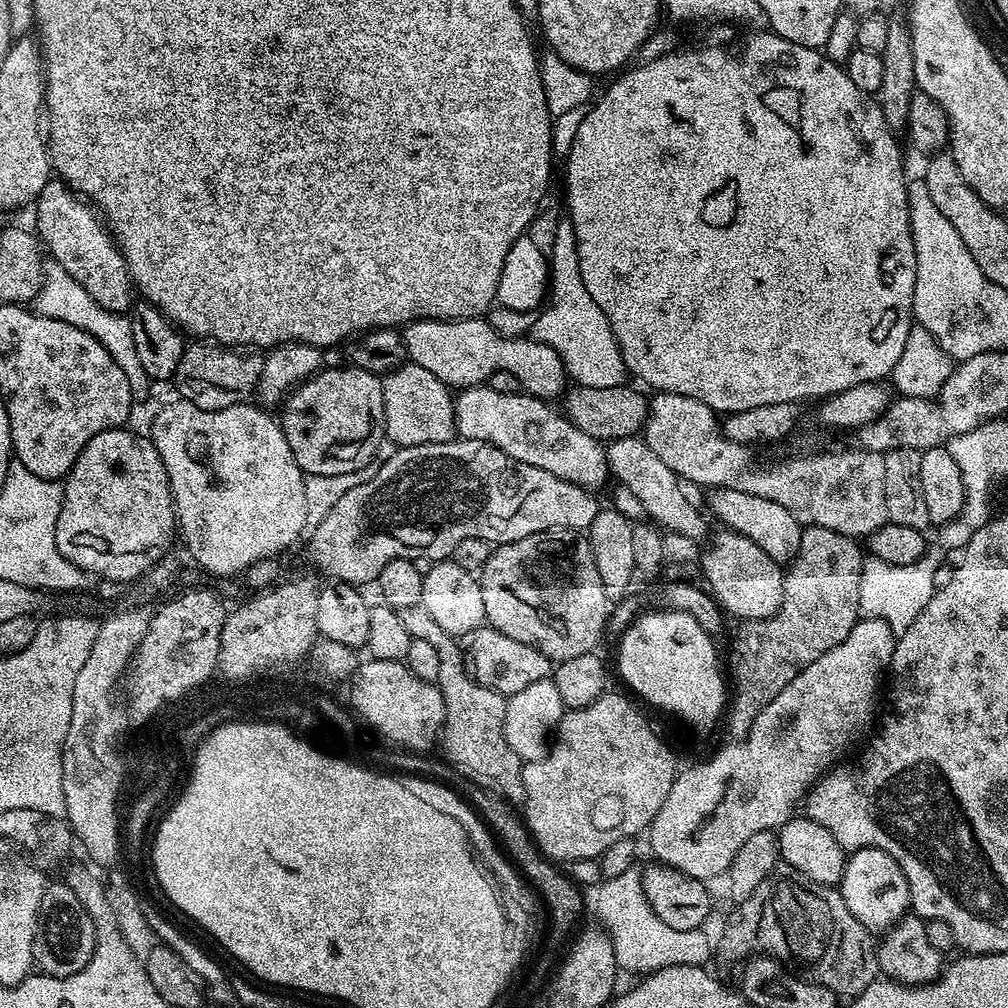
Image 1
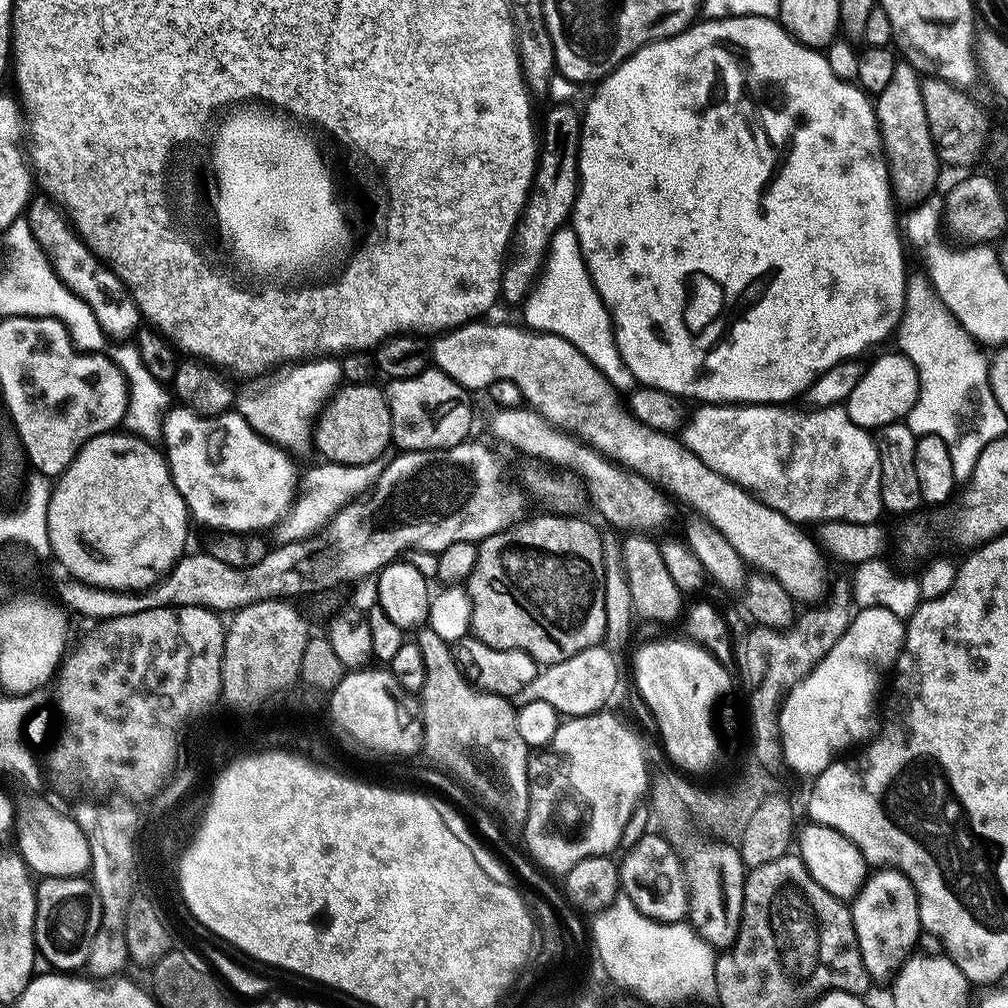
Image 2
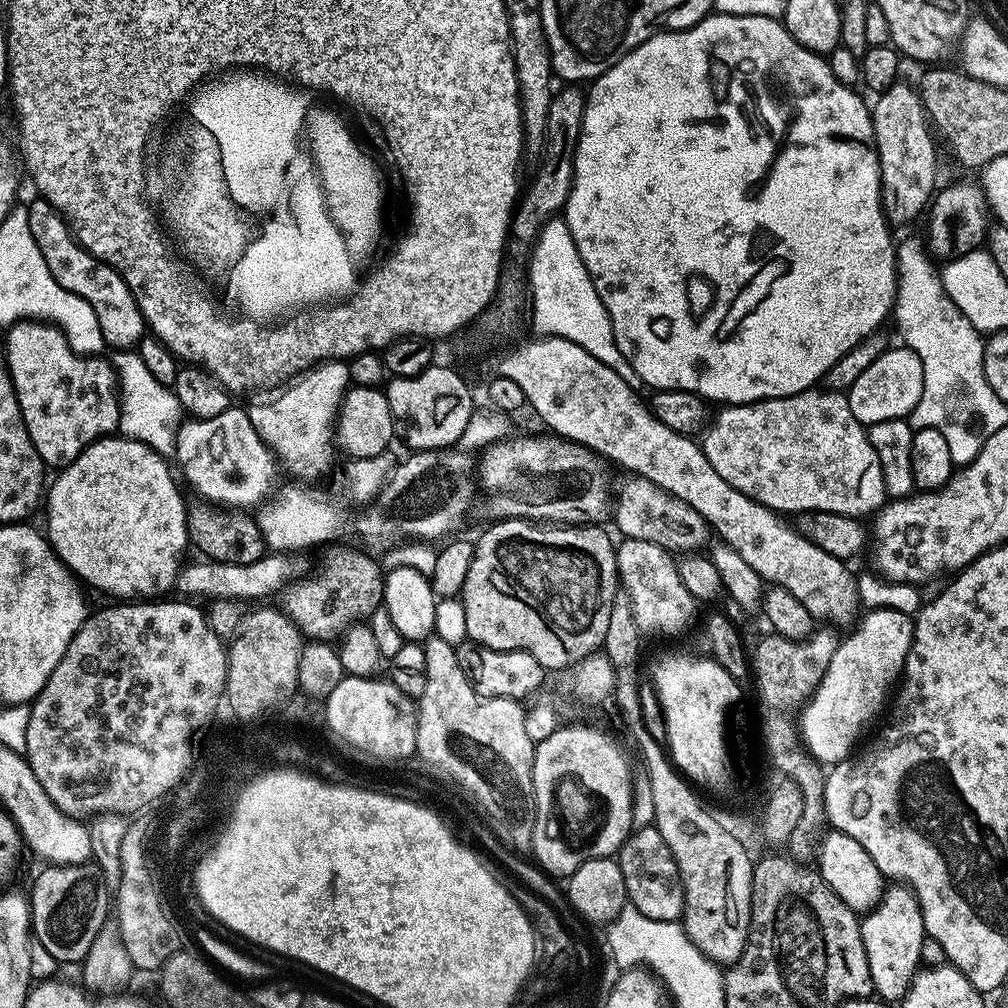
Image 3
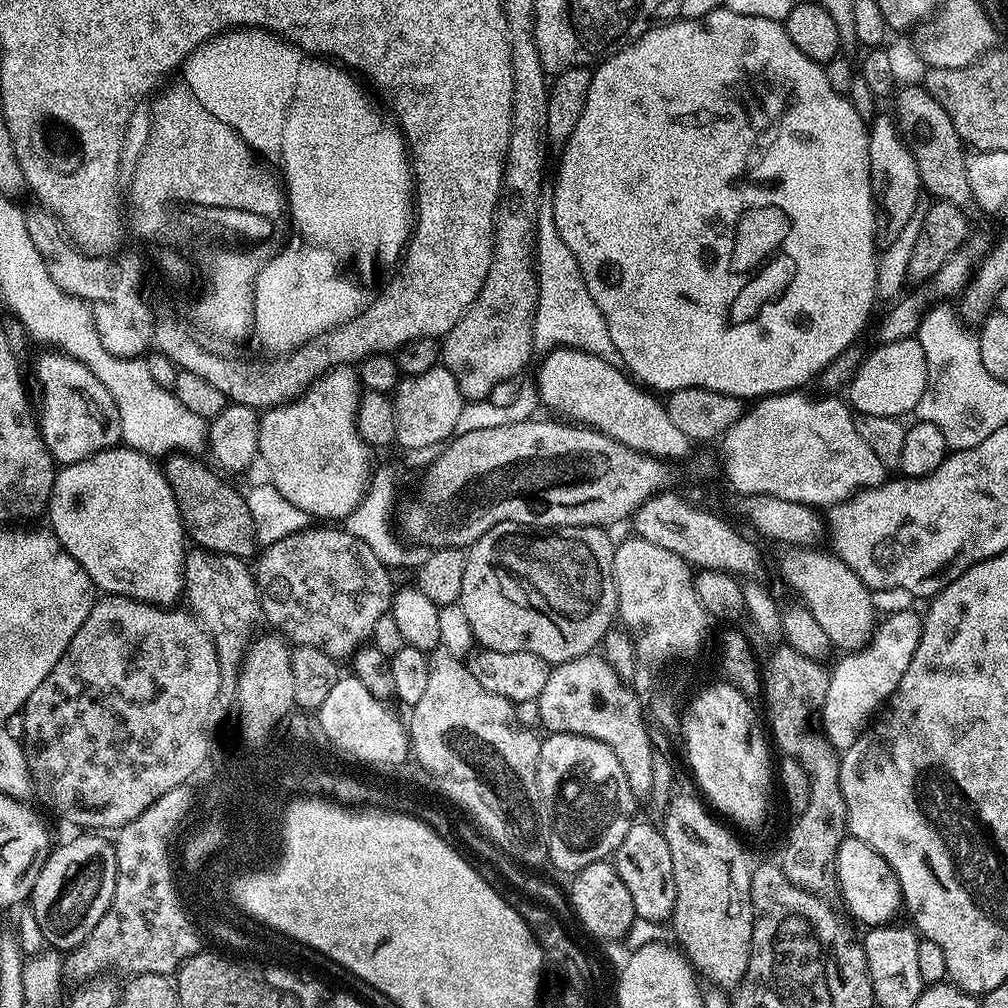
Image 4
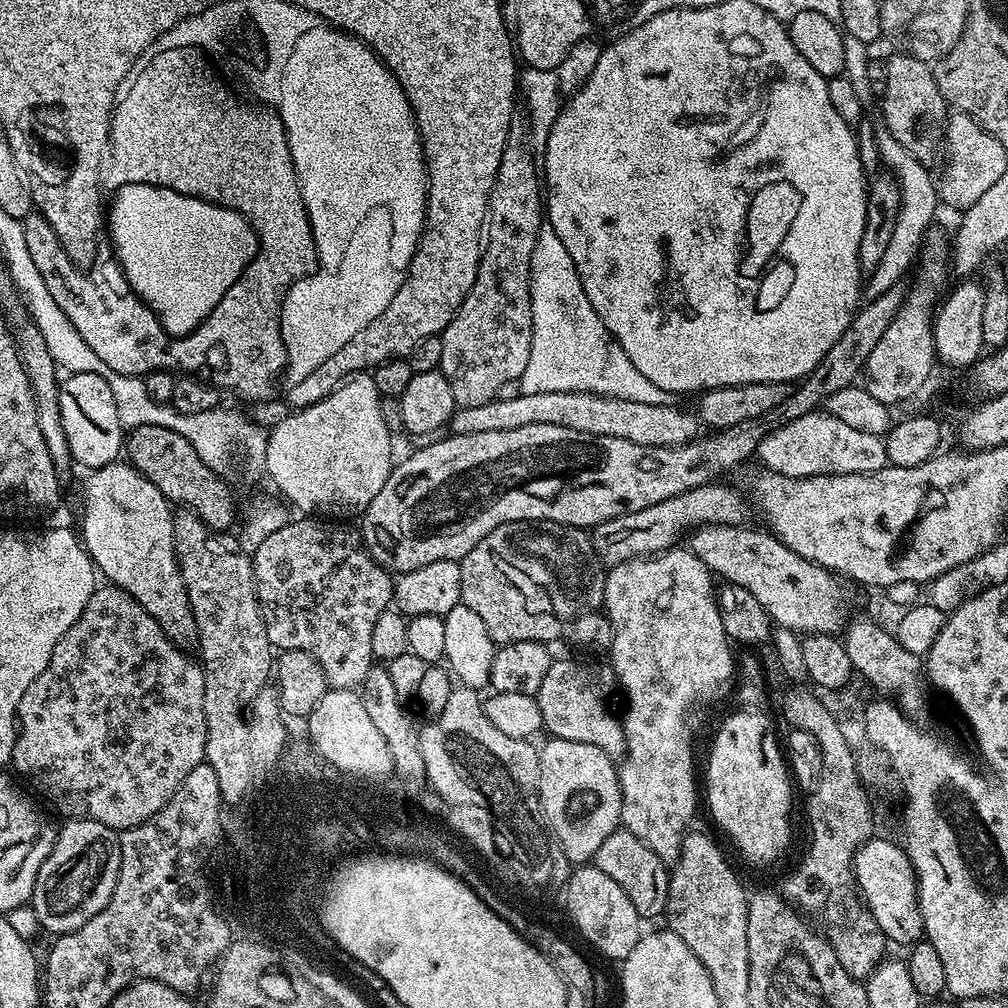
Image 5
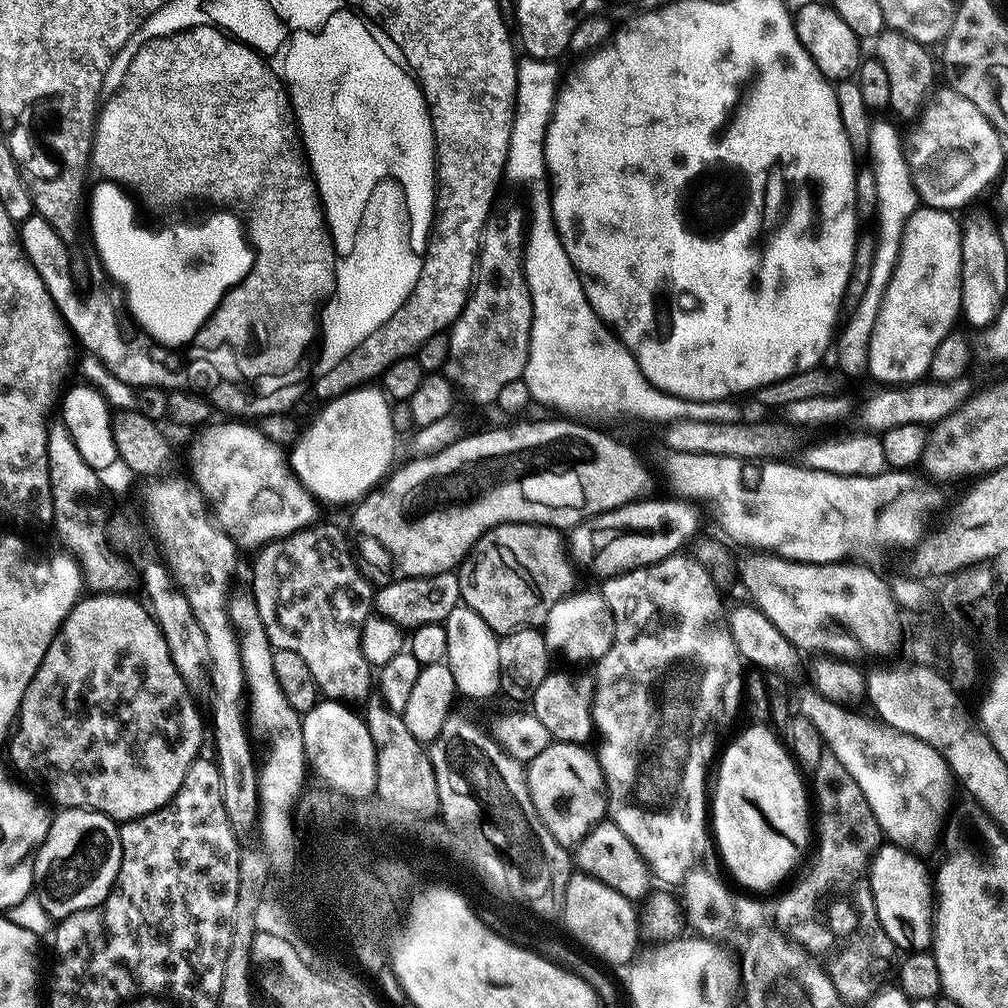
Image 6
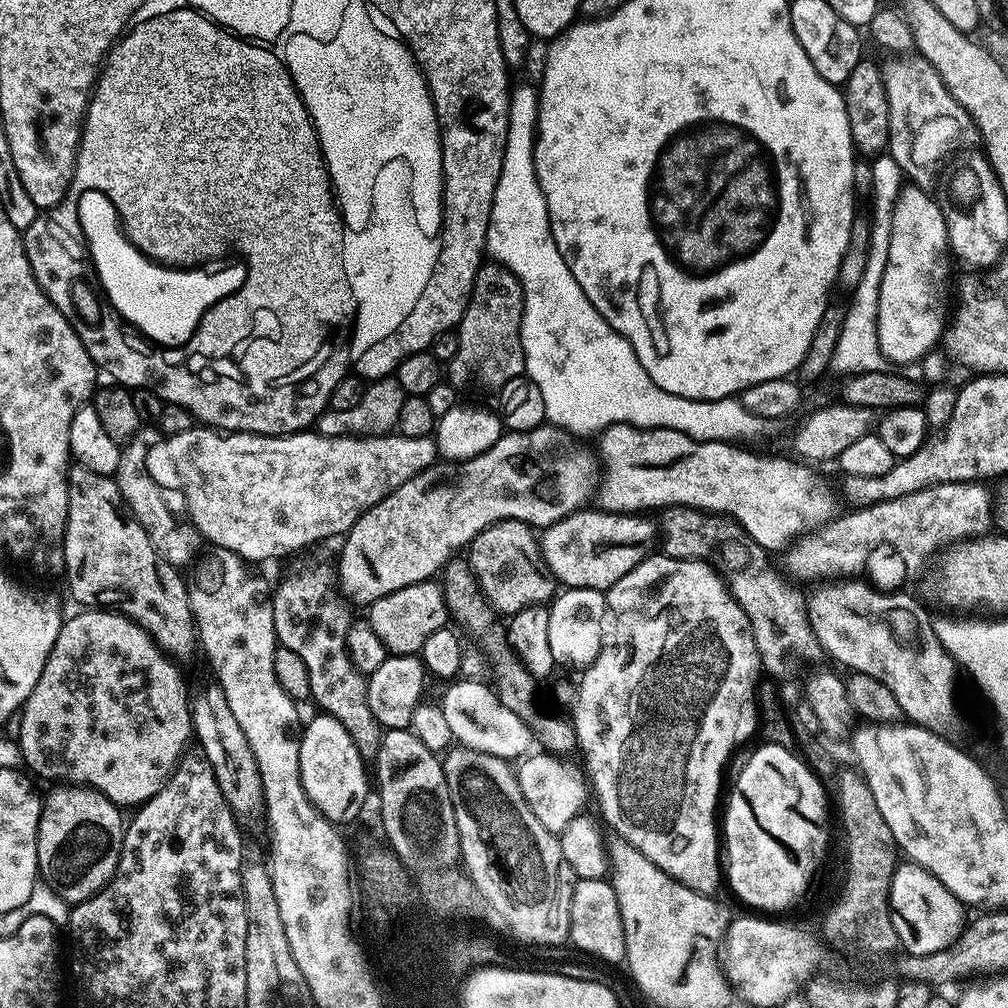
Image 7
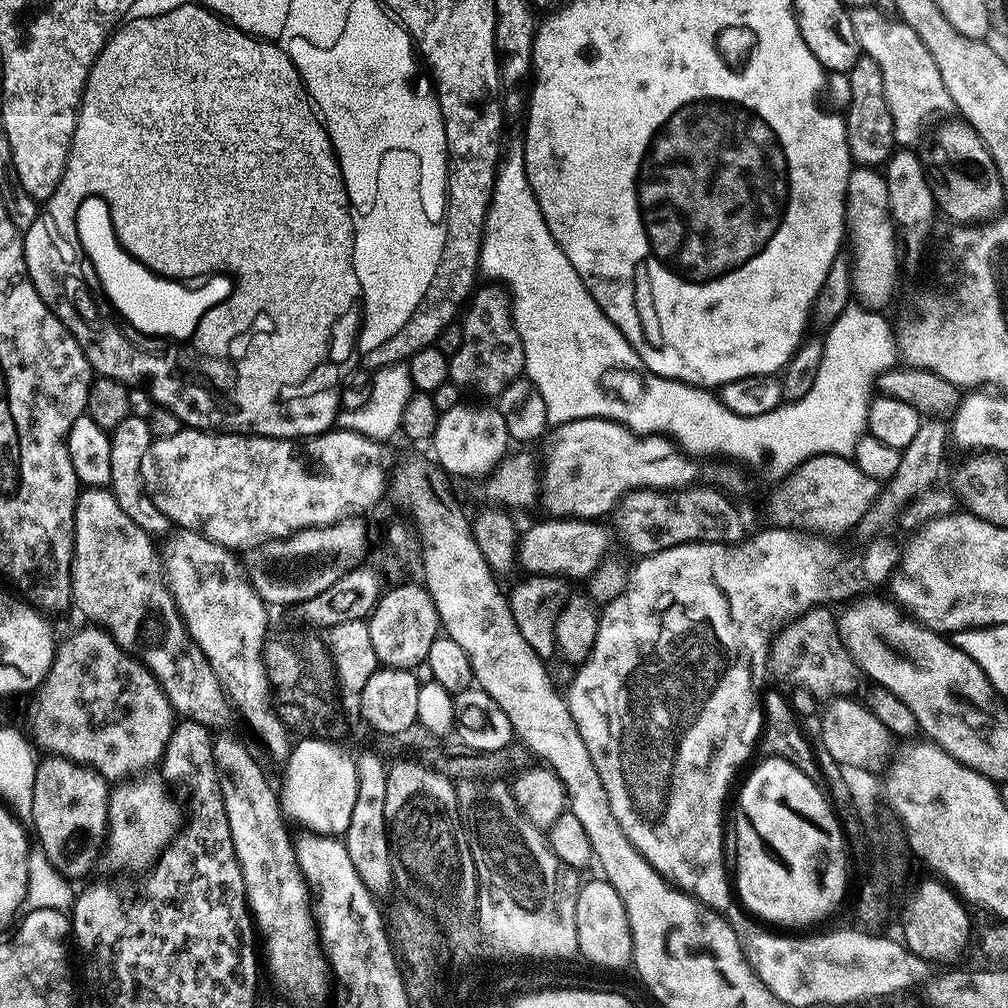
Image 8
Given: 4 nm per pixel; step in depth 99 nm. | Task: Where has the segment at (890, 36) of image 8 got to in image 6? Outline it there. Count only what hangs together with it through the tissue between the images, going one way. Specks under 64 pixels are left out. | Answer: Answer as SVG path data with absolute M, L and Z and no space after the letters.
M948 86L941 92L933 91L927 97L923 107L919 109L914 121L916 121L916 125L909 130L908 136L906 132L904 154L908 160L914 190L917 191L919 203L923 207L945 210L962 208L971 196L978 195L987 184L995 185L998 177L1005 171L1005 141L996 131L996 127L984 117L982 110L978 110L978 106L974 106L974 102L962 98L962 94L958 94L955 87Z

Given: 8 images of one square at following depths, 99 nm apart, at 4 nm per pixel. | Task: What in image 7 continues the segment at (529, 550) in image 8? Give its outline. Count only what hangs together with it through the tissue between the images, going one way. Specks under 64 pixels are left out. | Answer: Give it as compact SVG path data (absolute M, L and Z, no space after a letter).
M581 510L572 512L566 518L554 522L548 528L539 533L540 549L544 554L546 566L552 571L552 575L565 589L589 588L590 590L604 592L612 588L618 578L630 574L634 566L638 566L650 554L652 543L658 540L658 524L647 520L647 515L633 514L630 512L588 512Z

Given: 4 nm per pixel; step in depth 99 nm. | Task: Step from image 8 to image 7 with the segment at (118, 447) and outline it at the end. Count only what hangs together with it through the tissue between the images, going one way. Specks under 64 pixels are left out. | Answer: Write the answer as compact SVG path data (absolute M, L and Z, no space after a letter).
M148 426L137 432L127 444L123 445L114 479L118 490L122 490L122 498L128 504L128 509L132 511L137 522L147 530L154 550L158 550L158 554L167 564L173 564L176 569L184 570L188 563L191 565L201 555L202 537L191 519L184 518L180 524L175 510L168 505L168 500L164 497L167 496L165 489L161 488L160 483L148 472L149 447L157 444L160 439L162 433L156 426Z

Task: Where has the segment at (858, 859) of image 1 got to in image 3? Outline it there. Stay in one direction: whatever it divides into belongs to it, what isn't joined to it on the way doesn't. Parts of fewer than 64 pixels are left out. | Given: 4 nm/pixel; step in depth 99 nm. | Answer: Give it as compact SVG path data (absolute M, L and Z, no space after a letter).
M888 886L880 903L861 919L860 933L870 966L873 993L885 1002L899 1002L908 993L921 967L922 942L926 935L920 903L907 886Z

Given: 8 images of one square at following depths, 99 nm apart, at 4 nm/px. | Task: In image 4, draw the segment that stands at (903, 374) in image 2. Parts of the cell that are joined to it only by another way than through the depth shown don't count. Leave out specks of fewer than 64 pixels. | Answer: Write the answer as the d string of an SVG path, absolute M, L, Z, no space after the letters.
M907 338L898 341L881 343L878 348L865 355L863 364L857 370L852 383L846 388L846 400L857 413L878 414L879 416L894 416L904 418L904 415L915 413L918 402L928 385L928 371L926 370L926 354L922 354L919 339Z

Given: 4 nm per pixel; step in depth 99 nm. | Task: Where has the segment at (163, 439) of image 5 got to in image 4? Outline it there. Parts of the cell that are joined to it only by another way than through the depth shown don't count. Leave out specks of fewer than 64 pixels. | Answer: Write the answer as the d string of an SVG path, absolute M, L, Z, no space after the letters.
M192 454L169 455L163 461L162 471L176 496L180 520L195 547L241 558L257 555L254 522L243 491L231 488L218 473L211 472L200 458Z

